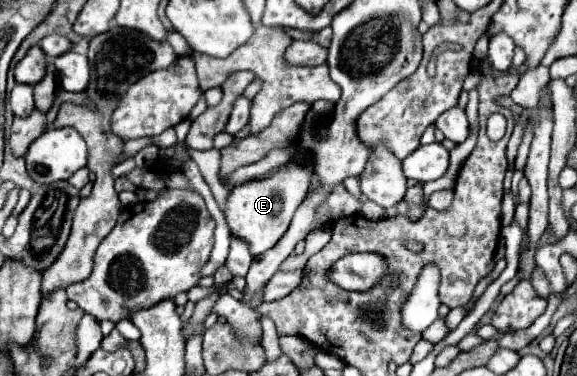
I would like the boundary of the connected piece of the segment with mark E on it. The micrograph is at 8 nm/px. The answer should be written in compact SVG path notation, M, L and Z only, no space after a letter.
M292 160L284 168L272 172L268 178L262 180L250 180L244 184L238 184L232 188L228 204L226 204L226 222L234 236L246 240L250 244L250 252L254 256L262 254L264 250L270 250L282 234L288 230L290 220L296 212L296 208L302 204L310 178L314 174L316 162L302 162L302 160Z

